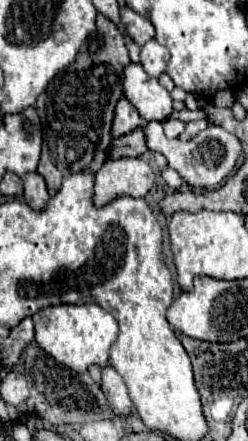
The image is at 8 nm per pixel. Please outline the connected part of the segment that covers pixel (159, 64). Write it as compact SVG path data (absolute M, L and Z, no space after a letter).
M149 40L141 48L141 66L149 76L157 78L159 74L163 74L167 68L167 62L169 62L169 50L157 40Z

